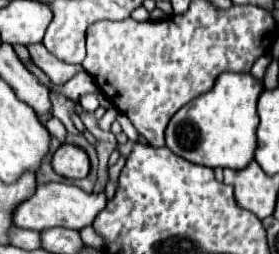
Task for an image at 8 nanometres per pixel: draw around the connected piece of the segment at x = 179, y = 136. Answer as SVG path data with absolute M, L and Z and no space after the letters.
M221 74L215 86L177 110L165 130L167 148L193 164L209 168L247 168L255 160L257 150L257 100L263 92L263 82L251 74Z

